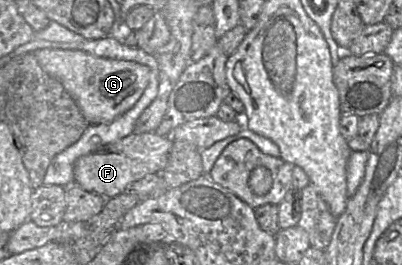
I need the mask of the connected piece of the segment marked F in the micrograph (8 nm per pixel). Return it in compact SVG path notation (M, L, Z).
M154 131L132 133L79 157L74 163L74 182L84 190L95 192L106 199L116 197L126 192L131 183L148 174L160 173L167 164L172 143L171 137L157 135Z

